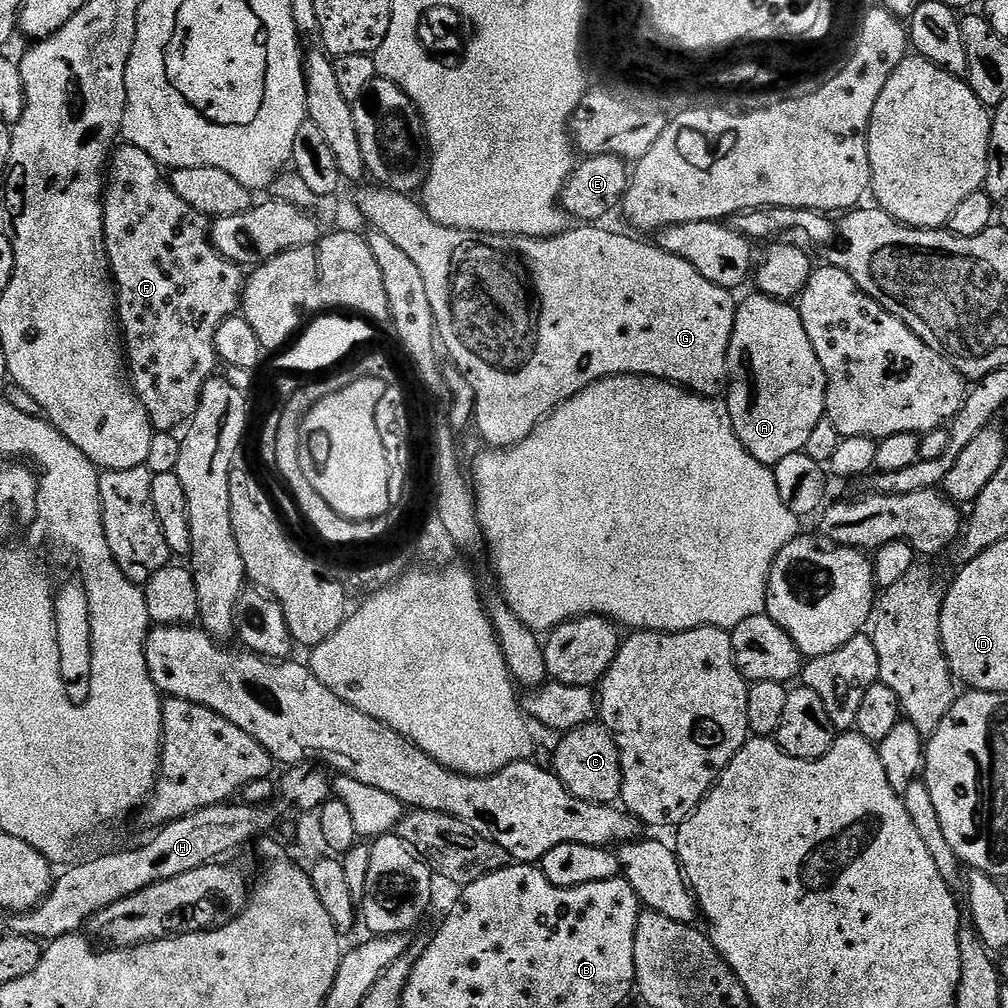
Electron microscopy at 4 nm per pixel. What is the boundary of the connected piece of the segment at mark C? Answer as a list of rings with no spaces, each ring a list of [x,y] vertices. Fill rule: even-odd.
[[[593,722],[563,733],[559,737],[560,745],[556,748],[556,757],[551,767],[570,794],[595,804],[615,805],[620,800],[622,790],[622,766],[620,765],[620,747],[608,729],[599,722]]]

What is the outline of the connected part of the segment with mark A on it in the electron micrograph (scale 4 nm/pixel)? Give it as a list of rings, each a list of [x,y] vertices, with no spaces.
[[[763,294],[755,295],[748,296],[745,300],[741,299],[736,309],[734,334],[730,338],[730,350],[728,351],[726,403],[730,410],[730,422],[734,426],[734,434],[738,434],[742,446],[746,446],[746,450],[750,450],[750,454],[754,458],[758,458],[758,462],[775,466],[778,462],[782,462],[782,458],[790,458],[790,454],[798,454],[804,451],[810,433],[814,431],[814,426],[818,426],[818,422],[825,419],[824,407],[826,406],[826,386],[828,383],[826,382],[826,374],[822,370],[822,362],[818,362],[818,354],[814,354],[814,346],[810,346],[810,338],[806,338],[806,326],[802,326],[799,307],[787,300],[776,300],[772,296]]]

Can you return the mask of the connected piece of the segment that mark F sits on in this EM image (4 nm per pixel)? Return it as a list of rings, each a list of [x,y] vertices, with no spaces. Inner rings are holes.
[[[127,142],[113,151],[106,169],[104,245],[116,285],[118,323],[132,391],[142,402],[155,431],[179,429],[180,423],[191,421],[206,382],[217,375],[218,326],[241,311],[245,269],[218,254],[212,245],[209,217],[182,202],[154,158]]]

